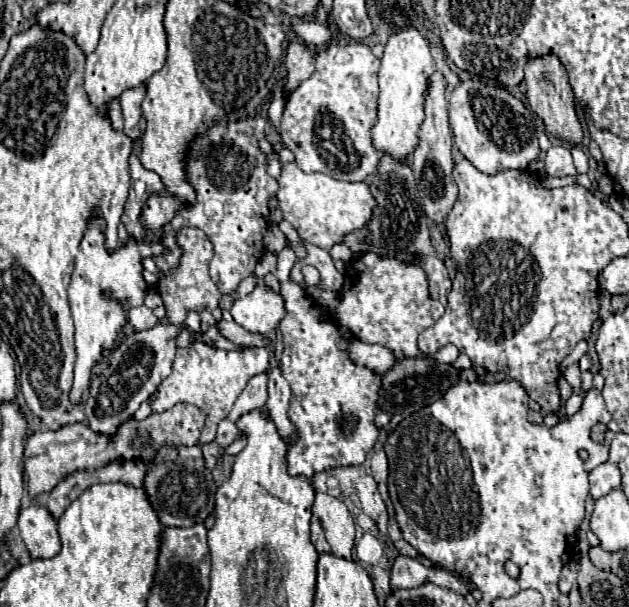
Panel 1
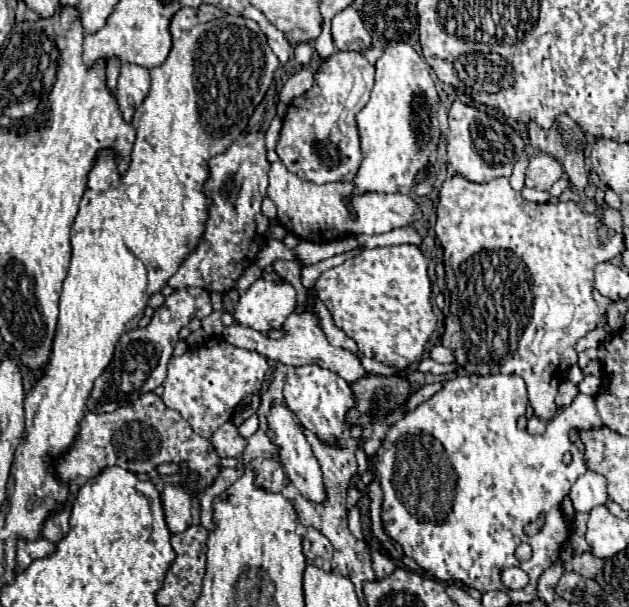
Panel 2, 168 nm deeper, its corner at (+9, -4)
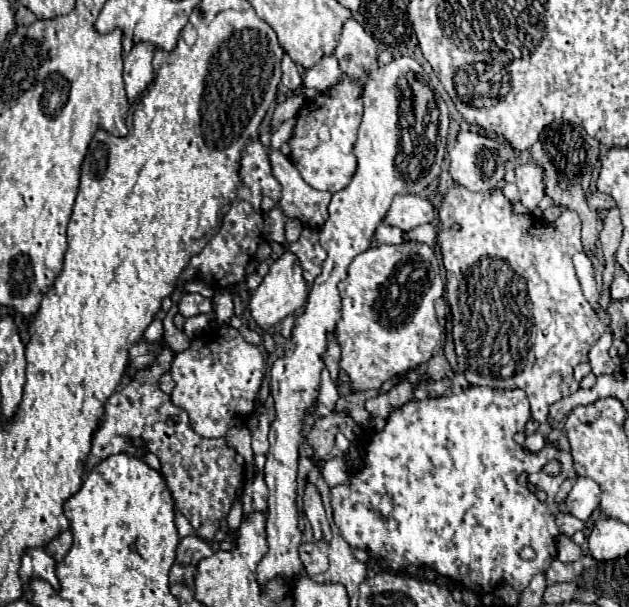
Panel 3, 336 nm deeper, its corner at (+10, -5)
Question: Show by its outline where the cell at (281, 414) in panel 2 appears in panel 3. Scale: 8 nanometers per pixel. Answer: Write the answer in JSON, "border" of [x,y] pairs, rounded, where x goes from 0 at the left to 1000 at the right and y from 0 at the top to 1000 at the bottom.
{"border":[[[493,792],[483,796],[483,845],[486,845],[486,852],[496,865],[499,885],[506,891],[521,895],[528,878],[525,878],[525,865],[521,865],[521,855],[518,855],[515,829],[512,829],[512,819],[506,812],[506,802]]]}

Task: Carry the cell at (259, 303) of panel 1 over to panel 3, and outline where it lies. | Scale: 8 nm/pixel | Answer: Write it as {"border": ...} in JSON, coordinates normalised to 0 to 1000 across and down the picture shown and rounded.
{"border":[[[452,417],[442,430],[436,430],[429,437],[429,446],[420,456],[420,463],[397,486],[397,496],[394,496],[397,519],[401,519],[404,532],[413,542],[420,542],[420,545],[429,542],[429,539],[436,539],[436,535],[442,535],[455,519],[480,509],[483,499],[486,499],[486,493],[490,493],[490,476],[486,476],[483,456],[480,456],[480,443],[477,443],[477,437],[471,430],[474,427],[464,417]]]}

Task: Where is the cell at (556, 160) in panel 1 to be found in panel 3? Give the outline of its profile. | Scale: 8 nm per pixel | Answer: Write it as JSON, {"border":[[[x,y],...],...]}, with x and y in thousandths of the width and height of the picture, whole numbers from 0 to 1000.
{"border":[[[836,269],[820,275],[820,305],[827,315],[827,334],[839,344],[849,348],[859,334],[859,328],[868,318],[868,292],[865,278],[852,269]]]}

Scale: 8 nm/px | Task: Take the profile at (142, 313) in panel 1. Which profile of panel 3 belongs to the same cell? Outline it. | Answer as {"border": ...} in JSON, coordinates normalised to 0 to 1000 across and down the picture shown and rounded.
{"border":[[[245,526],[245,529],[235,535],[235,542],[229,545],[229,555],[232,555],[238,565],[254,562],[254,555],[258,555],[258,529],[254,529],[254,526]]]}

